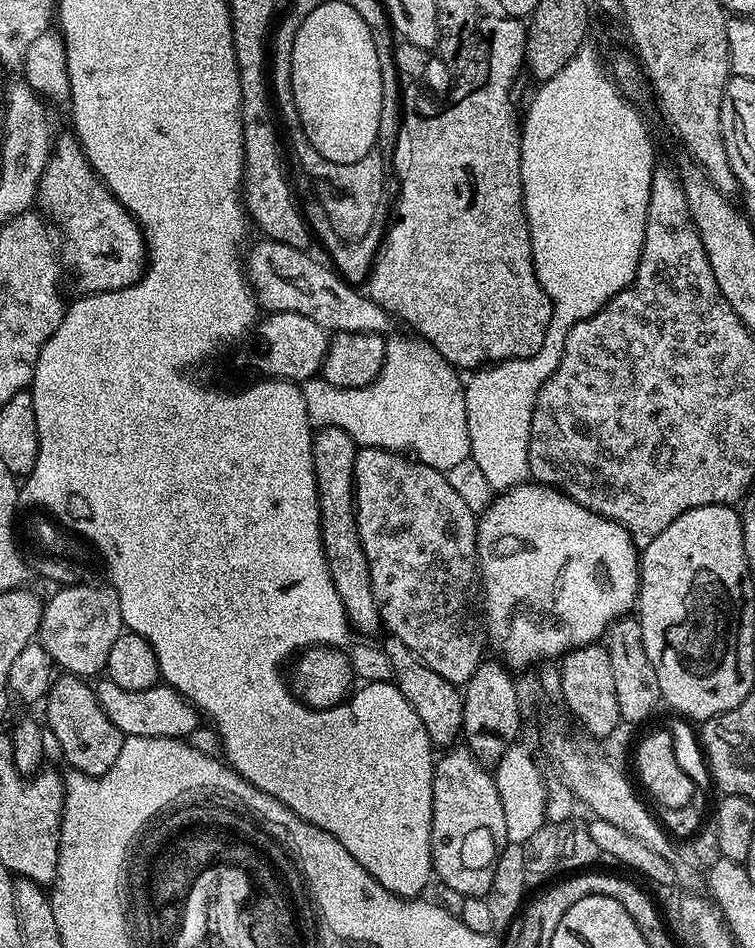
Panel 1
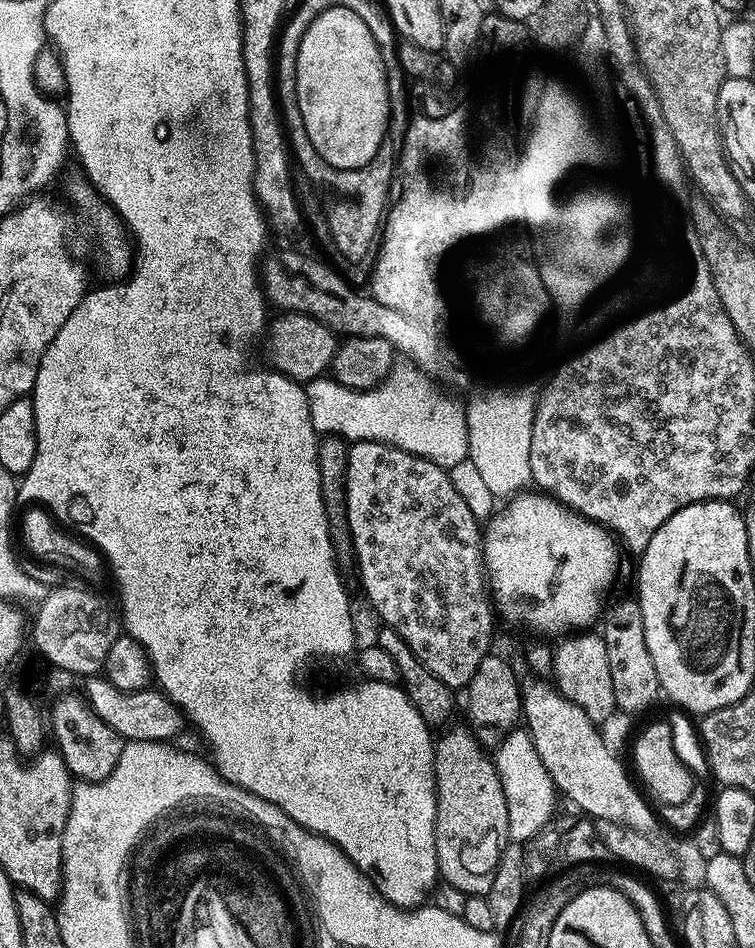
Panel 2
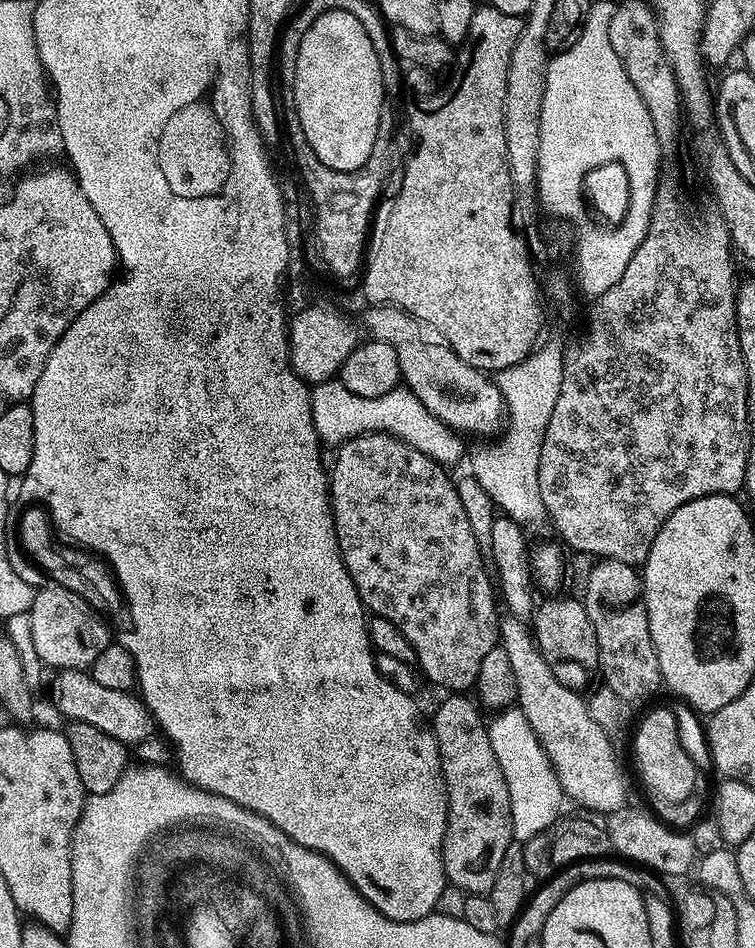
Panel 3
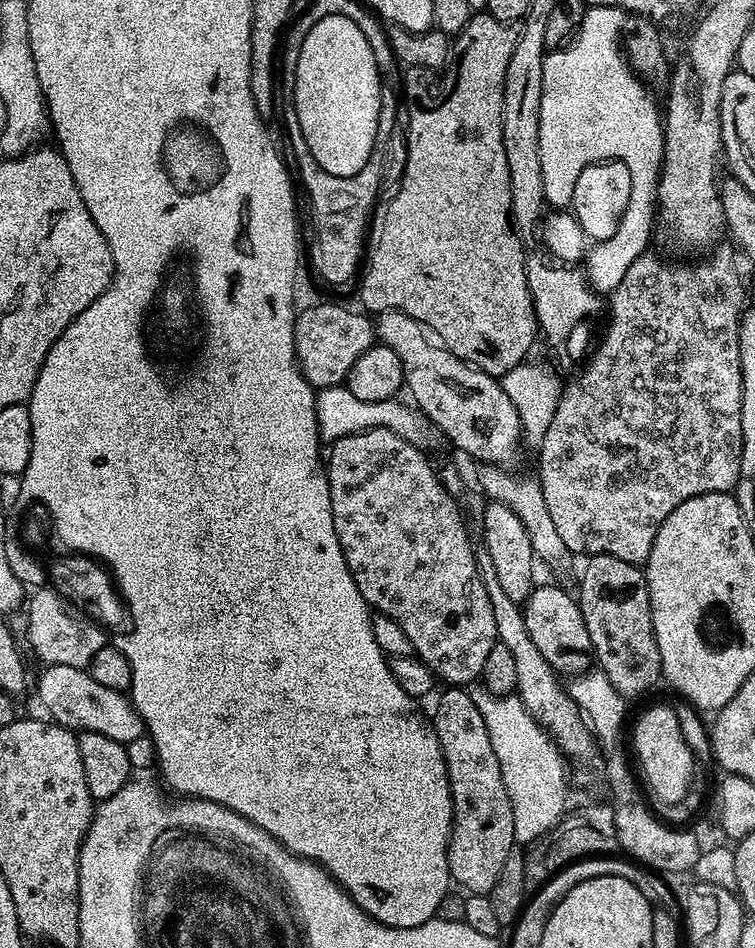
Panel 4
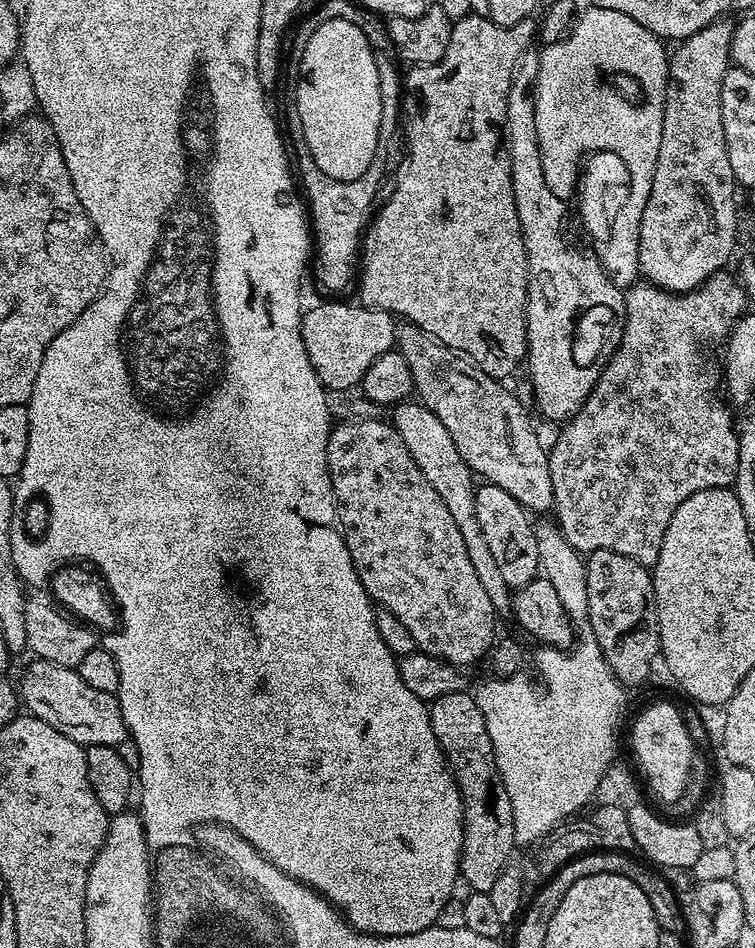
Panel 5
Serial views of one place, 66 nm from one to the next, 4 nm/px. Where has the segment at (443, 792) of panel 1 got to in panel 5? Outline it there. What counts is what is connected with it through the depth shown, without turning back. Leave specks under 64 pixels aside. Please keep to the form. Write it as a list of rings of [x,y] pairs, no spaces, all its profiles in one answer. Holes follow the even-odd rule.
[[[471,691],[442,694],[442,698],[431,701],[428,709],[430,726],[434,730],[434,738],[438,738],[444,759],[448,761],[448,769],[456,780],[456,785],[464,807],[464,841],[460,851],[460,876],[463,883],[468,884],[474,892],[486,892],[494,886],[498,874],[502,874],[502,866],[514,855],[517,847],[514,838],[514,810],[510,810],[510,794],[506,794],[506,786],[502,786],[502,778],[498,774],[498,766],[494,758],[494,746],[490,742],[490,730],[486,730],[486,718],[482,718],[482,710],[478,710],[478,702]]]

